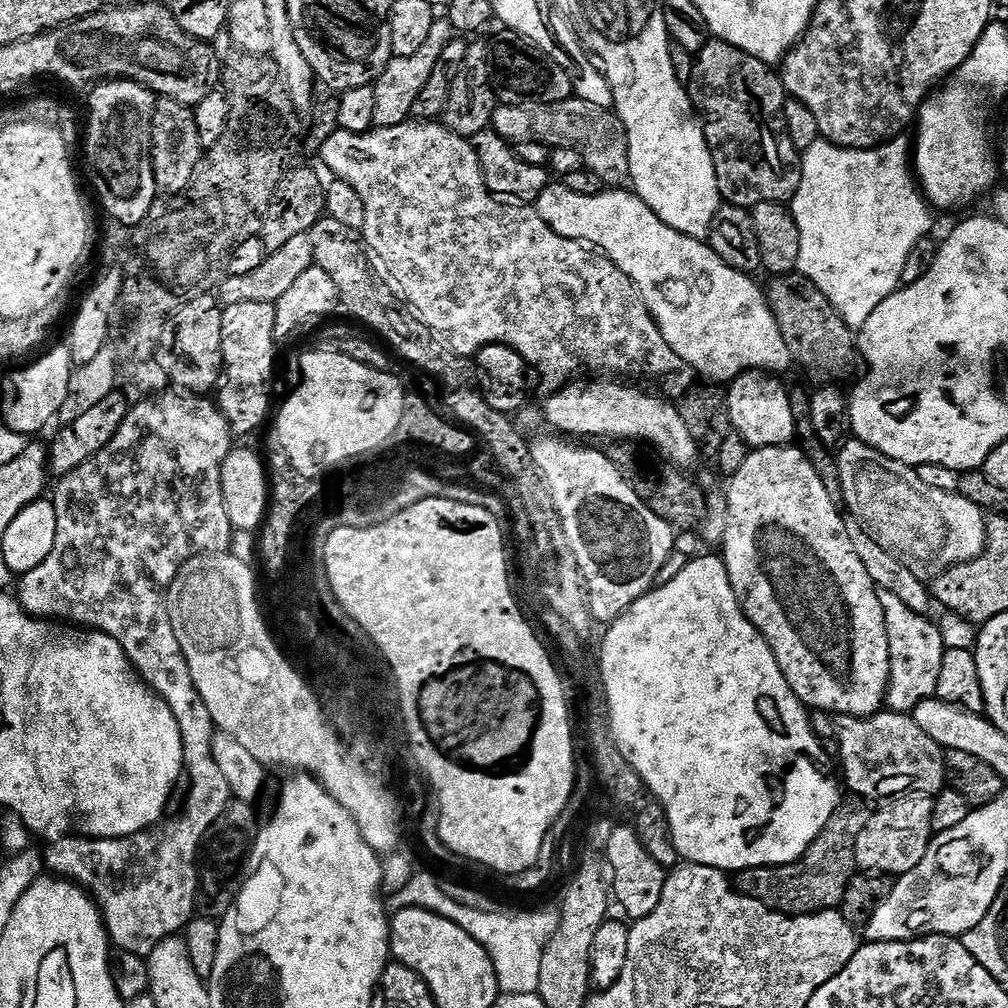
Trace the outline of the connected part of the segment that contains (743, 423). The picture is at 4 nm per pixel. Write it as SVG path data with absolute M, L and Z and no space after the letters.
M744 372L727 385L730 422L749 449L788 446L797 439L796 422L791 410L789 389L779 384L777 377L763 372Z

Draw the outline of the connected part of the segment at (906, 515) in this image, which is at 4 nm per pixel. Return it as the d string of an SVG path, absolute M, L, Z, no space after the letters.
M855 438L847 439L837 453L837 459L840 470L840 482L842 484L843 500L846 510L850 510L849 515L859 521L866 534L869 534L878 546L882 547L892 558L896 558L898 562L905 566L906 570L910 570L912 574L919 580L931 582L939 577L946 570L953 568L954 565L965 564L972 561L974 558L984 552L984 548L988 541L987 517L980 507L976 506L968 499L964 499L959 493L948 492L939 489L931 489L926 482L919 478L916 468L913 465L908 465L898 462L896 459L891 459L889 456L882 455L880 451L874 450L871 446Z

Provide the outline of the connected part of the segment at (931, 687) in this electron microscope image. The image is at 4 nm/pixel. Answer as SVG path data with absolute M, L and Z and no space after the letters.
M880 592L880 601L890 642L890 678L886 704L891 711L910 714L922 701L935 697L946 642L928 616L920 616L910 610L910 606L906 606L906 602L902 602L897 595Z

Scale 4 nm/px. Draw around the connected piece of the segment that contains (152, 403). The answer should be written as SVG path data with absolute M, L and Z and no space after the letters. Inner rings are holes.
M165 390L152 397L154 397L153 400L140 400L137 404L135 401L129 407L128 417L122 422L122 426L116 431L112 441L94 458L90 458L82 466L78 466L78 470L74 470L57 483L60 485L56 488L56 496L54 495L57 510L57 538L54 540L54 548L50 554L46 555L46 560L41 565L21 575L18 580L18 584L20 582L18 599L21 608L28 615L37 618L51 618L56 622L71 622L73 625L83 626L88 630L104 632L119 642L124 653L128 655L128 659L132 661L132 666L136 669L139 679L143 680L156 695L163 698L166 706L170 706L170 710L178 722L178 730L182 734L184 772L189 788L188 797L185 798L184 805L181 806L177 816L169 815L160 823L153 824L151 828L142 830L133 836L122 836L119 840L85 838L79 834L63 836L61 840L51 841L47 845L48 852L46 848L43 853L44 863L49 873L70 880L73 884L79 884L95 900L96 907L100 909L100 914L104 918L104 926L108 929L109 941L116 948L125 948L130 950L130 954L138 954L145 958L150 955L154 945L162 942L167 936L183 933L184 927L187 926L197 911L196 885L198 883L200 843L206 830L210 830L210 826L214 826L218 814L222 814L222 810L226 810L230 803L224 796L226 777L222 774L222 770L218 770L218 762L214 762L214 738L218 729L216 723L210 718L210 710L206 710L206 702L202 702L202 694L198 694L198 690L194 686L194 678L190 678L190 666L186 666L186 658L178 646L178 638L174 638L174 626L168 617L166 593L168 587L174 582L178 570L186 561L195 556L205 556L207 552L228 552L231 549L232 536L234 537L230 514L226 514L226 502L222 494L222 474L220 473L224 459L234 447L234 433L228 424L228 419L220 413L220 407L204 394L183 390Z

